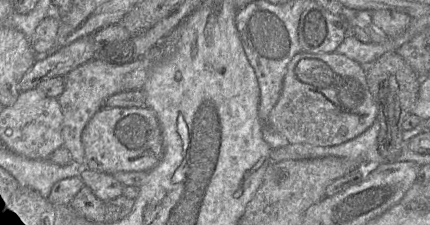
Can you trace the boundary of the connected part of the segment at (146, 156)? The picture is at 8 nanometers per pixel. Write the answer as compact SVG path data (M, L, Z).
M140 107L100 108L82 132L86 166L108 173L118 171L150 171L161 160L163 136L160 123L153 110Z

